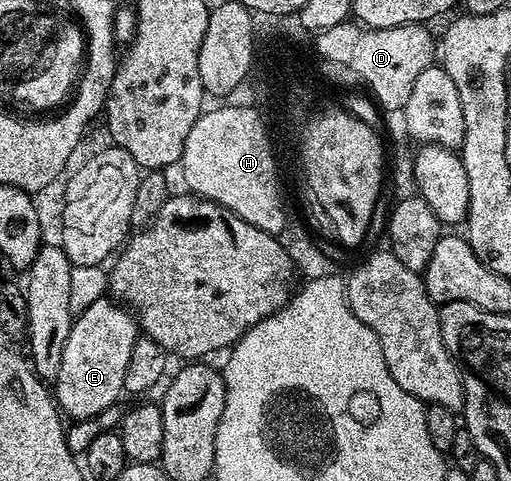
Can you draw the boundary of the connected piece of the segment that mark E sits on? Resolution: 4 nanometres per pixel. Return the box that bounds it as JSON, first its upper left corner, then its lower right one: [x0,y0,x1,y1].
[55,297,139,420]

